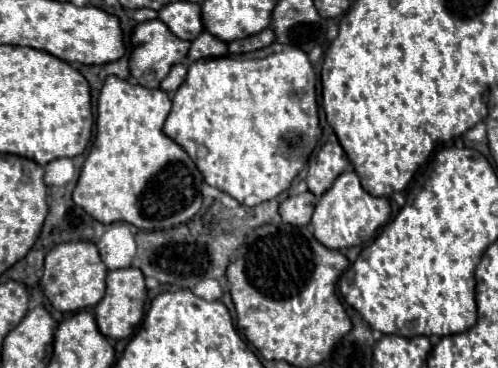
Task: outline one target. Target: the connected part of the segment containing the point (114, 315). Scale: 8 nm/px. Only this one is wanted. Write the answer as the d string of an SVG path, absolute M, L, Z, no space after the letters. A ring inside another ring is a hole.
M127 267L127 269L109 271L107 273L107 293L95 307L95 321L97 321L99 331L109 339L125 339L133 335L143 319L145 297L147 297L145 277L139 269Z

